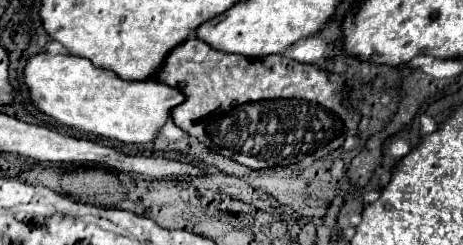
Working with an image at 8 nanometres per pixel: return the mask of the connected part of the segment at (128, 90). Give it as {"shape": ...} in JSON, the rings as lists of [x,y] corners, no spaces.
{"shape":[[[40,52],[30,56],[24,66],[22,80],[30,92],[32,104],[46,116],[80,132],[126,144],[146,144],[154,140],[158,128],[170,118],[170,108],[184,100],[176,88],[162,82],[128,82],[110,70],[92,66],[86,58],[68,54],[54,56],[50,52]]]}

